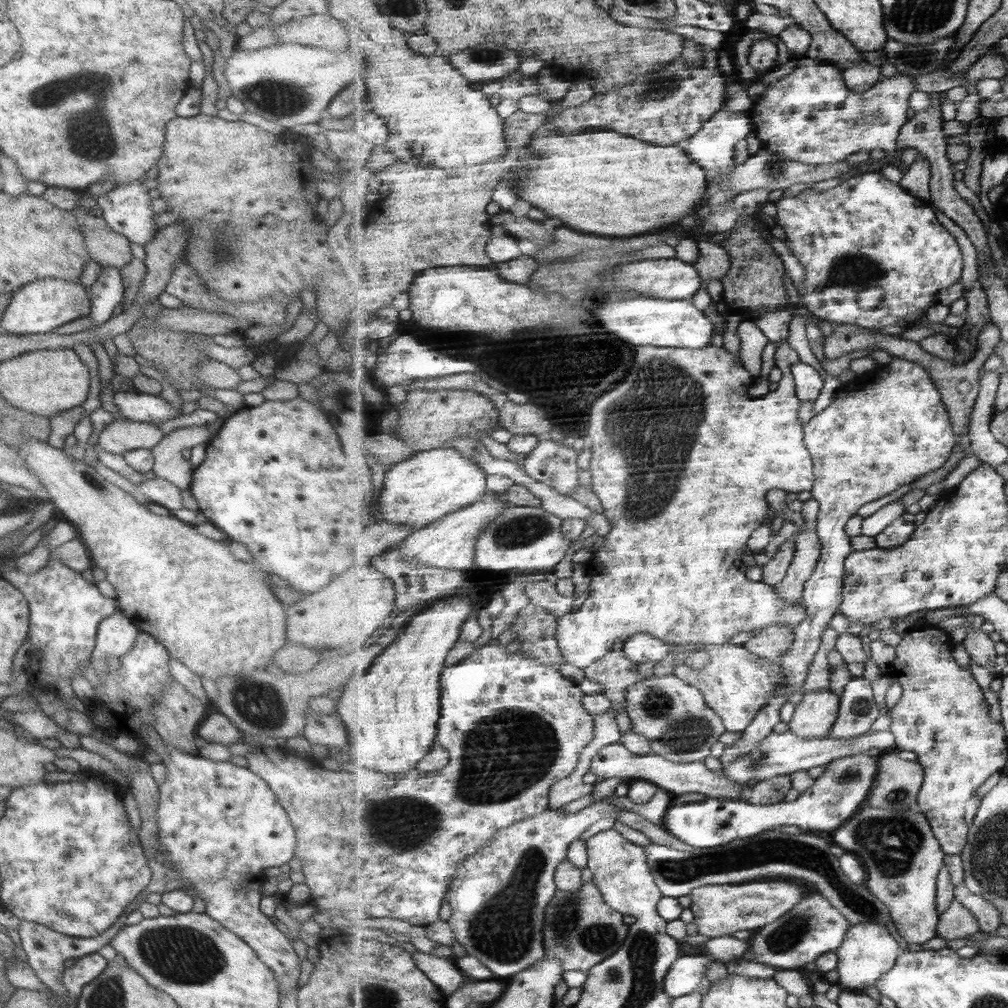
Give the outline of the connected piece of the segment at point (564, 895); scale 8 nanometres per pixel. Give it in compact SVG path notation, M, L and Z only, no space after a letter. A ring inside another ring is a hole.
M595 880L584 881L580 892L559 890L546 911L545 945L547 954L563 960L565 972L590 972L599 962L622 950L632 926L622 921L622 911L606 902Z

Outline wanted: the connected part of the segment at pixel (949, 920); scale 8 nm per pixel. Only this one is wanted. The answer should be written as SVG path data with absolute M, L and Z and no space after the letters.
M956 899L950 908L941 916L938 937L949 940L970 938L980 934L982 927L979 918L966 905Z

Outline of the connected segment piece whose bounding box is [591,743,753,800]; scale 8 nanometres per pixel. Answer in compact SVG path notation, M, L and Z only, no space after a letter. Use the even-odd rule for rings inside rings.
M623 743L606 746L596 759L591 768L600 778L608 780L610 778L632 778L644 779L653 782L659 787L668 791L671 795L684 795L688 793L706 794L708 798L726 798L749 800L750 788L746 789L744 784L739 783L722 771L710 770L705 762L676 763L666 760L664 756L654 752L646 756L636 756L632 750L628 750Z

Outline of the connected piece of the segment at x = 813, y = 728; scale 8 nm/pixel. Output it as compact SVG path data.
M830 686L820 692L808 692L797 705L794 720L789 724L790 731L802 738L830 738L841 716L841 696L836 696Z

